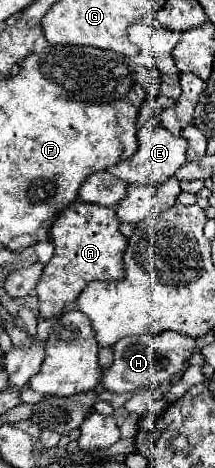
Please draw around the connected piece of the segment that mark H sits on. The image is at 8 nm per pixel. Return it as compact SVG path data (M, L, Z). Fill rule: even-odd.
M179 332L121 338L113 346L115 360L113 360L113 366L103 374L101 384L109 392L131 392L141 386L157 388L161 382L171 382L177 374L183 374L187 370L187 360L195 352L195 348L197 348L195 340Z

